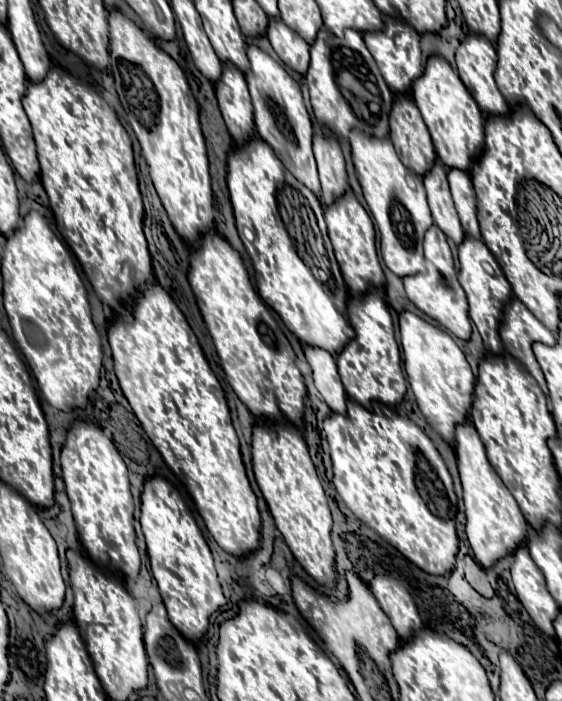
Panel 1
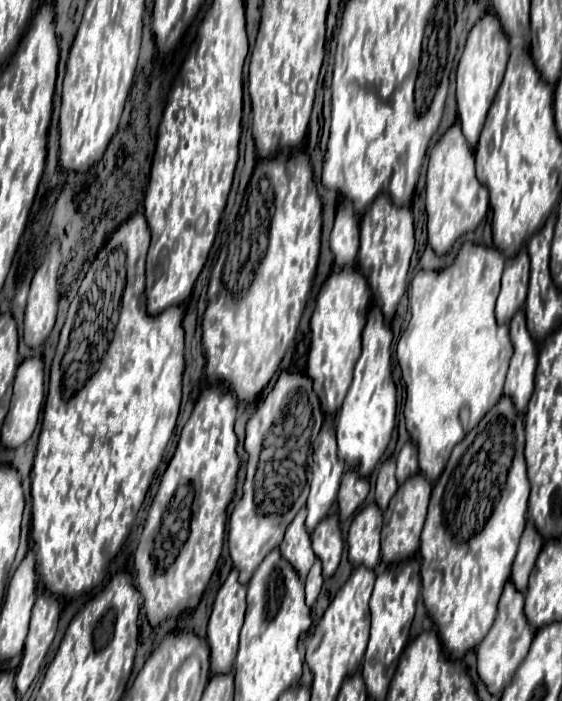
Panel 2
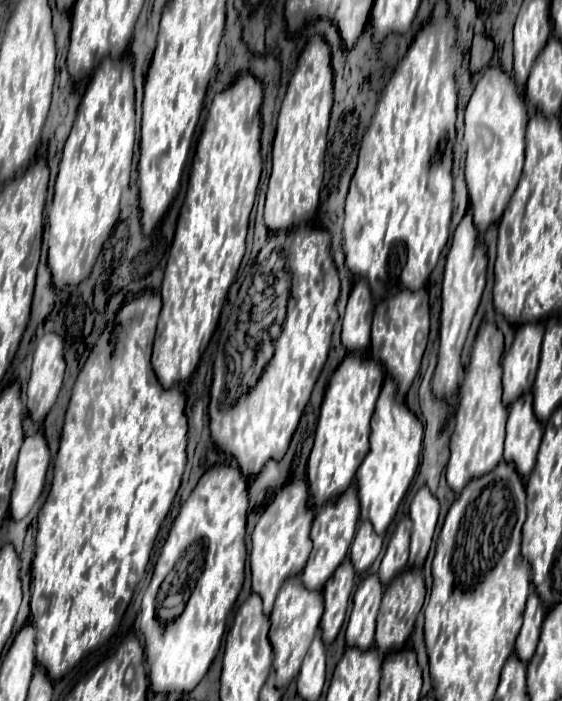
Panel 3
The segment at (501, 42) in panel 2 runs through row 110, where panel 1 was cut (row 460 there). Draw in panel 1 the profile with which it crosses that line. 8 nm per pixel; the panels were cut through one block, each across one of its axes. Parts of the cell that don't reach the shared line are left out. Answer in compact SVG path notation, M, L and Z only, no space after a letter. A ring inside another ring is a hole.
M472 422L460 424L456 428L456 456L458 456L458 470L462 478L462 488L464 488L464 506L466 506L466 536L470 542L470 548L474 552L474 560L482 568L494 566L500 558L512 554L518 544L524 542L528 524L508 492L508 488L502 484L500 476L494 472L490 466L484 444L480 442L476 428Z

